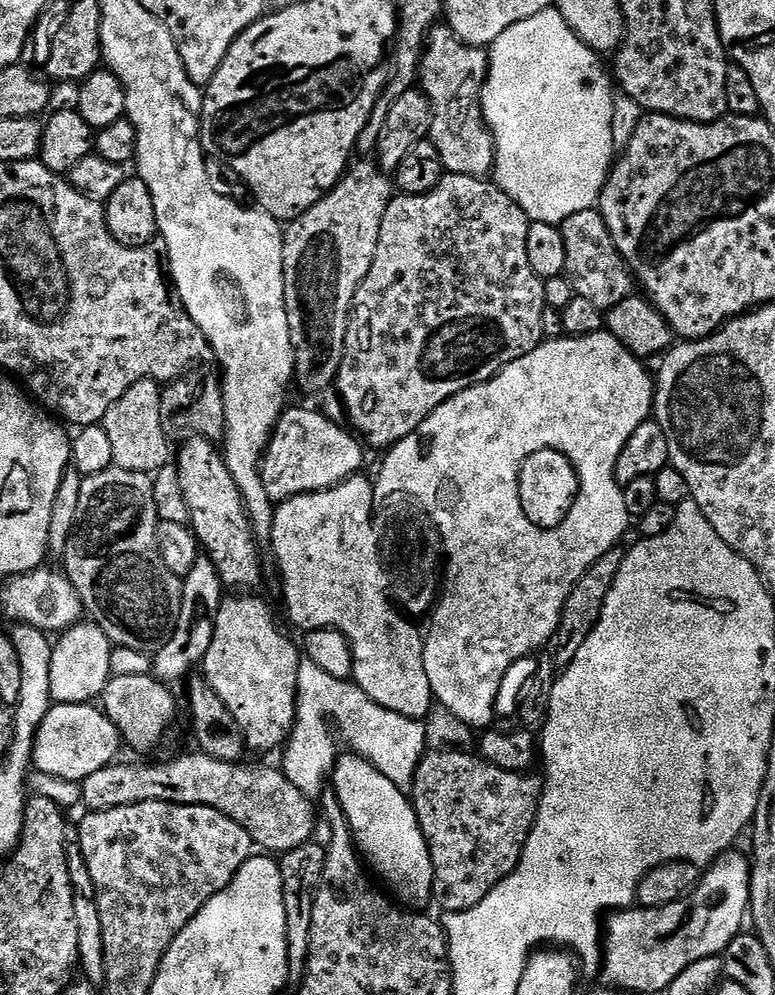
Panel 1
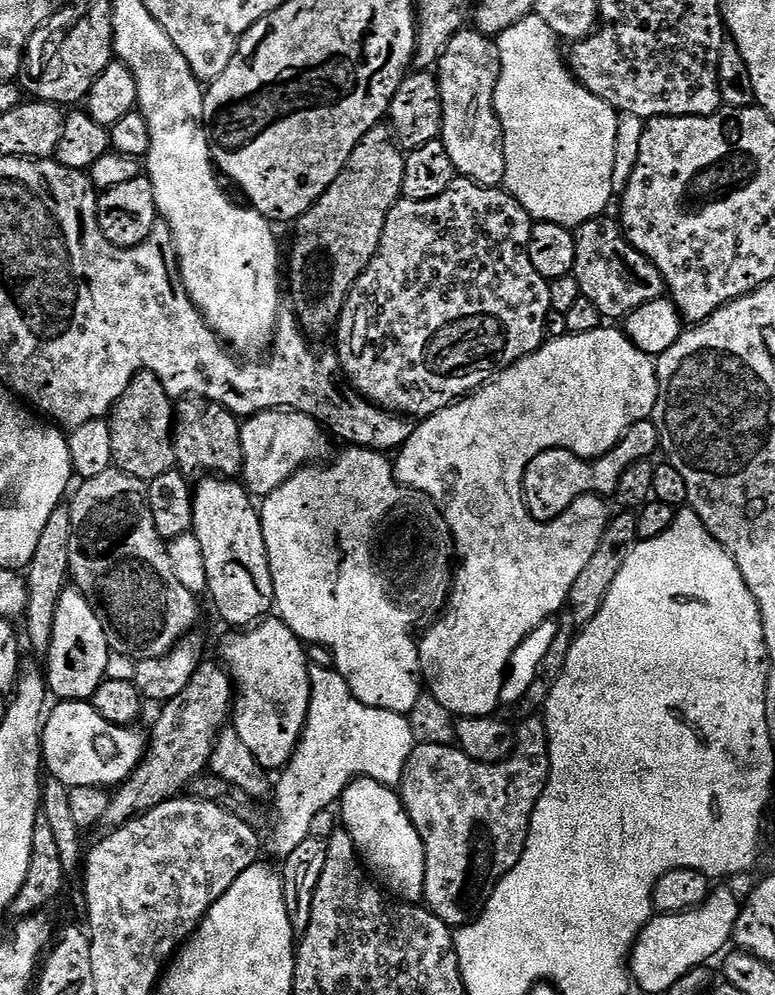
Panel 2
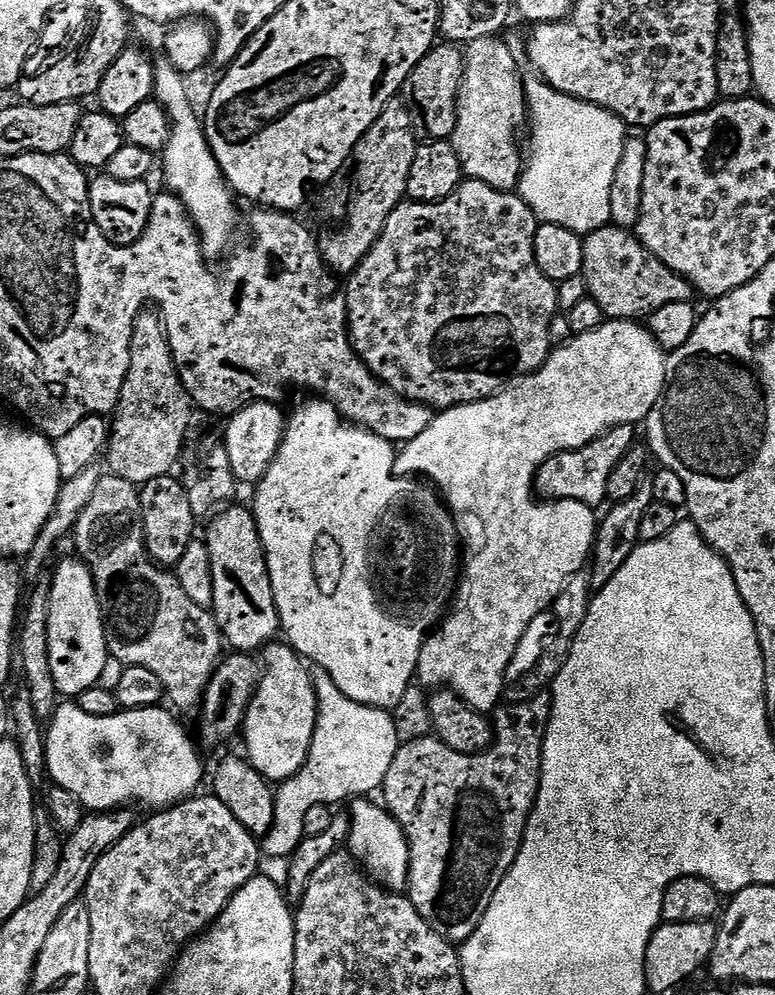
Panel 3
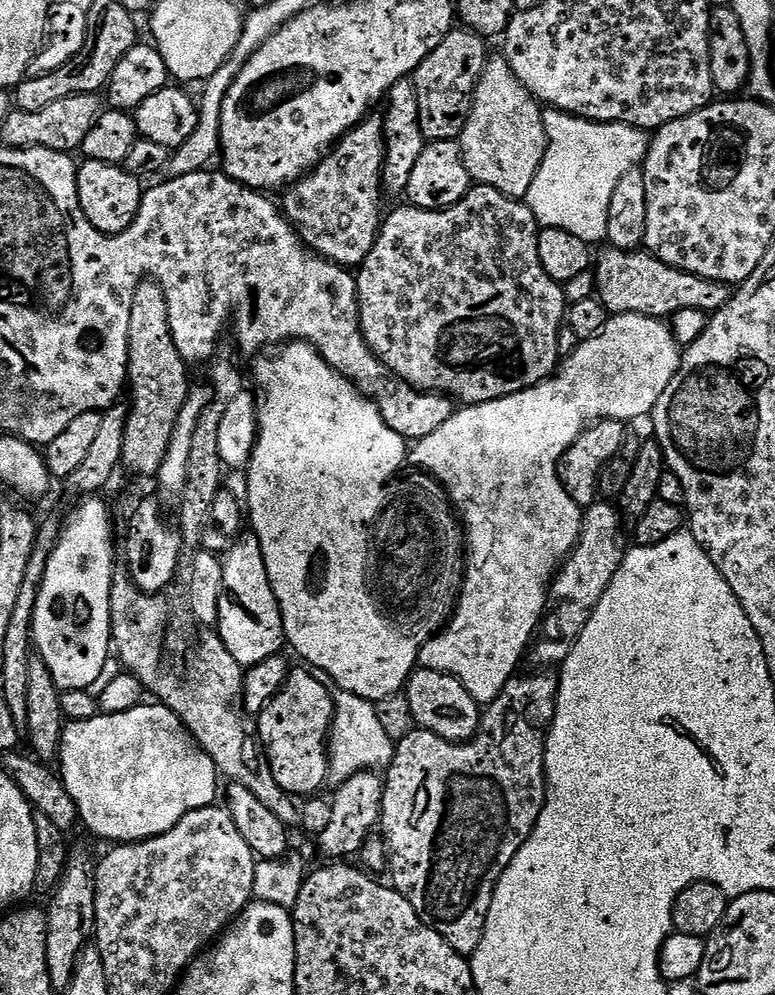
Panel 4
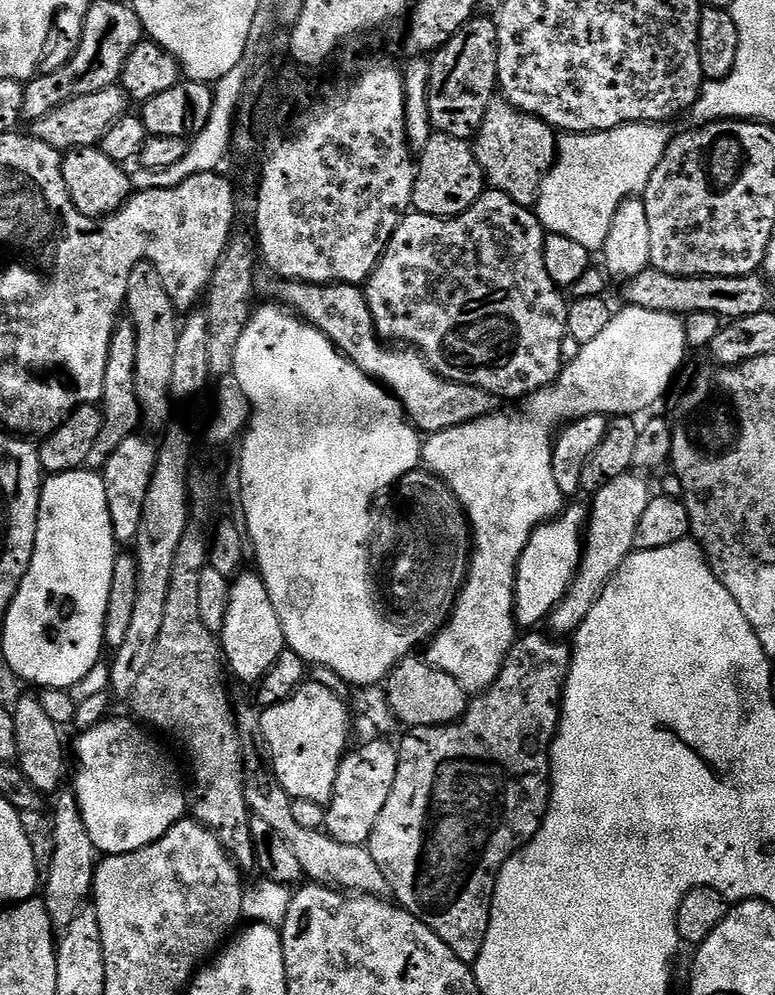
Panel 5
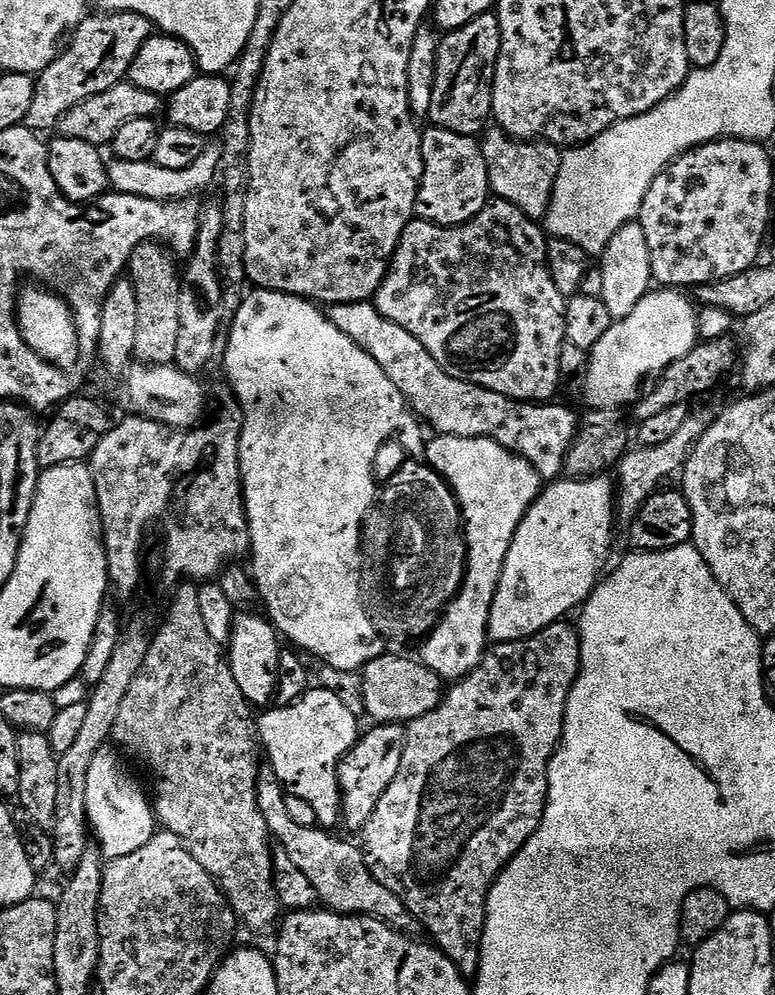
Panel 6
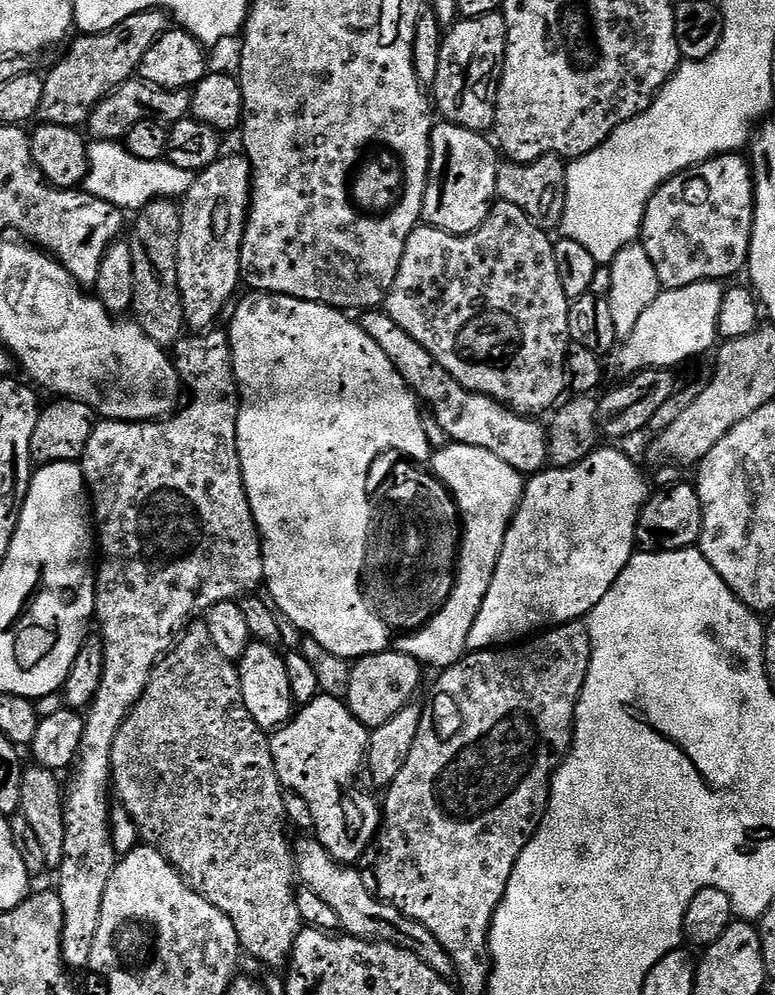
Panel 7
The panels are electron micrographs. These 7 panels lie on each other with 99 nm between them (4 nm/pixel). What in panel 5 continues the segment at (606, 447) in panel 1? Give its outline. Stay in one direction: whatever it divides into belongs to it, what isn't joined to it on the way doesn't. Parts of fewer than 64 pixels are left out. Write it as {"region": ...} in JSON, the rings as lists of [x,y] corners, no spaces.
{"region":[[[624,306],[621,309],[621,312],[619,309],[612,315],[606,330],[602,330],[602,334],[598,334],[598,338],[594,338],[594,342],[582,344],[581,354],[578,355],[574,362],[561,367],[560,375],[556,377],[554,383],[547,384],[544,388],[533,392],[531,396],[521,403],[524,405],[521,406],[520,412],[497,410],[491,416],[483,416],[474,422],[466,422],[462,426],[447,428],[441,432],[433,432],[423,441],[422,460],[426,465],[427,471],[439,476],[448,485],[448,489],[459,500],[460,507],[463,508],[464,515],[467,516],[470,525],[470,563],[464,587],[461,588],[460,594],[456,598],[456,607],[453,608],[448,623],[432,637],[427,645],[427,648],[429,648],[428,653],[426,653],[426,659],[429,664],[434,665],[438,670],[450,674],[450,678],[454,678],[458,682],[458,686],[462,686],[462,690],[466,693],[479,694],[484,692],[498,678],[498,674],[504,665],[504,659],[507,658],[508,652],[518,639],[518,625],[516,623],[516,567],[520,561],[520,555],[522,550],[526,550],[526,542],[530,542],[536,527],[540,524],[545,524],[548,520],[556,519],[566,507],[566,497],[562,494],[562,490],[558,490],[558,482],[554,482],[554,466],[552,465],[552,446],[558,429],[571,421],[581,420],[584,416],[606,416],[609,418],[613,416],[632,416],[637,414],[636,412],[644,412],[647,408],[654,407],[667,394],[668,387],[672,384],[672,379],[679,374],[680,367],[684,364],[684,355],[689,355],[690,349],[684,333],[684,321],[676,313],[646,310],[645,308],[634,308],[631,306]]]}

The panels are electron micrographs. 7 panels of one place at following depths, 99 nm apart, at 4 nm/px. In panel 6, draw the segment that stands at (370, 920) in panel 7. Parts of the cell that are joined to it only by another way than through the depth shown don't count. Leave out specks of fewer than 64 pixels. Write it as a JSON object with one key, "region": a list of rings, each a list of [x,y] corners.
{"region":[[[270,766],[261,767],[258,804],[262,816],[266,818],[271,839],[280,844],[290,854],[291,860],[310,878],[310,886],[314,886],[319,903],[329,912],[340,912],[343,916],[374,916],[397,928],[405,936],[413,938],[421,935],[420,923],[412,917],[410,910],[374,874],[370,874],[368,863],[364,857],[363,847],[359,843],[351,844],[348,840],[339,840],[331,831],[319,826],[307,828],[298,826],[294,818],[286,810],[286,793],[278,782],[278,774]]]}

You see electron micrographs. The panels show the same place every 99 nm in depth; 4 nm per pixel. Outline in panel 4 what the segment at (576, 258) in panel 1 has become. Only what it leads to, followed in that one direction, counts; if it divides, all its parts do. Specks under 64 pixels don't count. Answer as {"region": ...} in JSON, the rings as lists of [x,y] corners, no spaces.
{"region":[[[611,246],[605,249],[594,260],[596,296],[612,316],[642,314],[671,318],[678,310],[702,310],[711,314],[732,300],[733,289],[729,285],[678,270],[647,250],[627,252]]]}

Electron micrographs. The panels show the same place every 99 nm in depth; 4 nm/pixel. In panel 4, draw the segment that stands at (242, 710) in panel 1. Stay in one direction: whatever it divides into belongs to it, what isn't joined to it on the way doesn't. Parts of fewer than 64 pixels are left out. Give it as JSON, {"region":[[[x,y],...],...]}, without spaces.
{"region":[[[293,667],[288,673],[286,682],[281,686],[280,693],[265,704],[258,717],[258,743],[263,755],[274,774],[274,782],[282,786],[282,790],[293,798],[308,798],[328,780],[328,742],[332,726],[333,704],[329,686],[320,685],[308,673],[308,668]]]}

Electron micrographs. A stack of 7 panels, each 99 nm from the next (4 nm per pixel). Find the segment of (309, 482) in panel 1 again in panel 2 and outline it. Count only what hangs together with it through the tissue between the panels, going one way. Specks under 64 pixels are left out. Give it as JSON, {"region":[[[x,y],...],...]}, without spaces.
{"region":[[[273,410],[270,412],[259,412],[257,416],[247,417],[240,425],[240,441],[242,442],[242,458],[244,466],[242,469],[242,483],[253,497],[263,498],[278,490],[282,482],[290,479],[295,472],[301,468],[320,462],[325,459],[324,451],[328,448],[330,436],[327,431],[314,418],[310,418],[301,412],[291,410]]]}

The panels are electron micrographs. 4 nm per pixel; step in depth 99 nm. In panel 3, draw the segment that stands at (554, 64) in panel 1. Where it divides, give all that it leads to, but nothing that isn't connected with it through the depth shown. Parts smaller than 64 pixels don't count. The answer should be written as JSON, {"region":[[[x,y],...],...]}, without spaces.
{"region":[[[539,78],[531,79],[525,79],[522,84],[530,128],[532,124],[532,145],[526,148],[526,167],[520,178],[518,195],[530,206],[537,221],[566,226],[566,230],[581,234],[609,227],[610,186],[614,186],[614,174],[618,170],[618,162],[622,162],[626,139],[624,121],[604,108],[554,90]]]}

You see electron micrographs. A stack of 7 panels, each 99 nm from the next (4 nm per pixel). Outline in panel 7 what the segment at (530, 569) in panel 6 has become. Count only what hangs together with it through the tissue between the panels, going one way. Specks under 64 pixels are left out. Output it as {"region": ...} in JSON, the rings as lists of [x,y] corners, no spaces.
{"region":[[[597,447],[582,462],[578,462],[569,468],[549,467],[547,470],[536,473],[525,483],[524,496],[520,499],[518,510],[506,530],[506,542],[502,542],[502,554],[498,554],[498,570],[494,572],[494,582],[490,584],[490,590],[486,592],[486,602],[482,602],[482,610],[478,618],[474,620],[474,626],[470,628],[468,639],[468,652],[486,652],[493,648],[511,646],[517,642],[523,642],[537,634],[543,633],[549,628],[557,628],[560,624],[569,624],[572,620],[584,620],[588,613],[606,598],[610,586],[622,574],[622,570],[630,562],[630,558],[637,551],[636,527],[640,512],[644,509],[644,501],[650,495],[650,488],[644,485],[644,476],[640,468],[624,452],[616,448]]]}

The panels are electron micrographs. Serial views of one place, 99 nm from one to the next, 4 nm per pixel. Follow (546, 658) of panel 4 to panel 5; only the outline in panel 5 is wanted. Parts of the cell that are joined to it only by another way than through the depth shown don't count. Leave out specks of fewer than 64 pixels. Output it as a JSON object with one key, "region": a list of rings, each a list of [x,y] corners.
{"region":[[[635,471],[627,472],[625,476],[614,478],[614,482],[606,482],[602,490],[591,493],[592,504],[588,508],[588,527],[584,529],[584,552],[580,556],[580,565],[572,585],[566,590],[562,602],[558,602],[548,624],[557,637],[573,635],[582,622],[586,622],[602,590],[606,590],[612,576],[618,574],[622,562],[626,562],[636,548],[634,533],[638,531],[638,522],[654,495],[653,489],[648,489],[647,482],[640,476],[643,475]]]}

